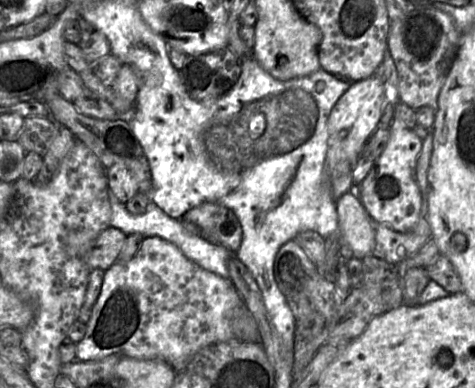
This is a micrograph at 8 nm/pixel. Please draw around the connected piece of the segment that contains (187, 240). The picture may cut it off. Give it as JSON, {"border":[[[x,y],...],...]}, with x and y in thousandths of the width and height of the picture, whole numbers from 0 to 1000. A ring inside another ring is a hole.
{"border":[[[232,490],[229,513],[234,528],[232,577],[244,590],[251,590],[267,608],[280,601],[293,601],[303,611],[337,611],[366,629],[396,668],[427,693],[448,701],[474,719],[482,719],[478,688],[480,668],[495,652],[484,649],[459,626],[429,616],[419,598],[413,598],[415,582],[406,575],[385,572],[379,564],[362,562],[322,518],[316,521],[301,552],[280,554],[267,541],[265,526],[255,523]]]}

